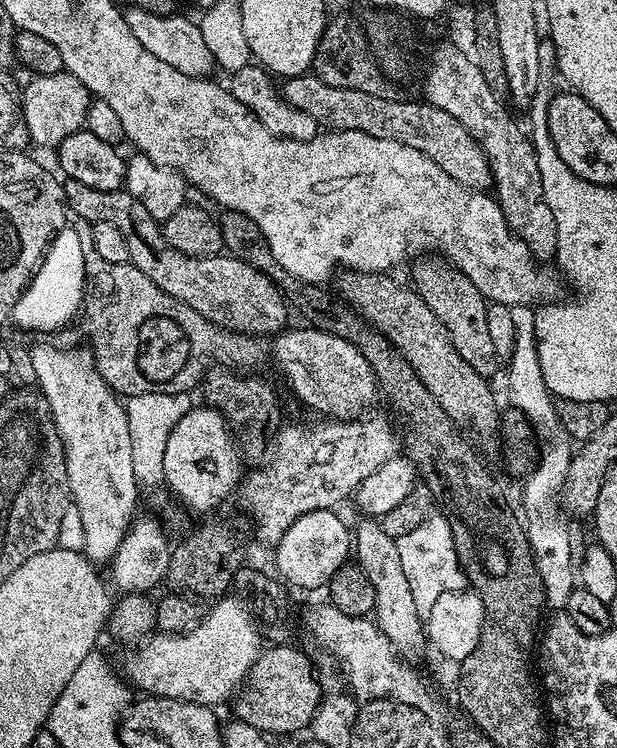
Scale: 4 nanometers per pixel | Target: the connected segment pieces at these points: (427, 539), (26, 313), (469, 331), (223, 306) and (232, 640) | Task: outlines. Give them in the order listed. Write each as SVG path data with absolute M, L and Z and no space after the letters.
M442 514L428 516L410 534L396 538L396 545L398 555L402 557L402 574L406 574L406 582L410 582L410 594L414 596L414 606L418 606L420 613L427 614L430 606L434 606L435 600L440 595L454 590L465 590L464 571L458 562L458 554L454 550L454 534L450 534L450 522L446 522L446 518Z
M64 228L54 238L42 263L15 306L14 318L19 329L50 332L68 323L77 312L86 292L88 261L82 249L80 232Z
M421 259L416 262L421 262L421 264L413 266L413 282L411 281L411 283L414 285L415 292L420 295L422 302L426 302L426 306L430 306L430 310L434 310L434 318L438 318L438 322L442 322L442 326L446 326L446 334L450 334L450 342L454 342L454 350L458 350L458 354L462 354L462 358L466 358L466 362L470 362L470 366L474 366L474 370L492 374L496 368L498 354L494 350L494 338L490 338L490 325L486 323L489 301L485 300L483 294L478 290L478 286L474 286L474 282L470 282L470 278L466 278L457 268L452 267L443 259L432 259L436 260Z
M70 179L63 181L64 188L68 191L68 199L70 206L74 210L74 214L81 216L84 222L91 225L97 224L98 222L111 222L114 226L118 226L118 231L122 233L126 238L126 246L130 246L130 261L135 264L138 270L142 270L142 274L146 274L146 278L150 278L150 282L154 282L154 286L158 286L158 290L162 290L166 294L170 294L174 298L178 298L178 302L186 302L186 306L190 306L190 310L198 310L198 314L202 314L202 318L206 318L210 322L214 322L219 328L225 328L231 332L241 332L247 336L272 338L275 337L277 332L285 331L286 325L289 323L288 312L290 316L290 308L286 303L283 296L280 295L280 290L277 281L273 280L271 276L267 276L265 272L260 272L254 266L250 266L245 260L238 260L231 254L221 254L218 256L189 256L187 252L178 250L174 246L170 246L170 242L164 236L164 229L161 221L155 220L150 216L146 206L138 202L138 200L129 194L125 190L94 190L94 186L85 186L83 182L74 182Z
M220 598L211 605L212 609L205 611L200 617L195 626L188 629L186 632L177 632L175 634L153 634L143 641L139 646L133 647L132 652L128 656L128 661L125 662L124 668L122 667L123 675L126 677L127 683L133 689L141 688L141 693L150 696L165 696L166 698L174 698L175 700L185 700L186 702L194 702L195 704L207 704L209 706L217 706L216 704L224 704L233 699L236 693L244 686L244 681L248 679L250 670L254 666L254 662L260 657L262 651L262 637L260 635L259 627L255 620L252 618L252 613L240 603L239 599Z

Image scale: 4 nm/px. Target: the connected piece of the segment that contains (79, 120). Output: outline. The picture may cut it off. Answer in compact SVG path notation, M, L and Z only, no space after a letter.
M62 71L53 76L36 76L22 88L22 119L29 141L40 148L59 149L62 141L85 127L90 93L78 78Z

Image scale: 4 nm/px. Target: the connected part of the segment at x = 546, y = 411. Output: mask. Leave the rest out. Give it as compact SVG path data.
M514 304L511 305L512 313L510 314L510 318L514 321L514 346L512 347L510 355L507 357L508 360L508 400L513 404L514 407L517 408L518 411L521 412L522 415L525 416L526 419L529 420L530 423L533 424L534 427L537 428L538 431L544 435L544 449L540 452L540 461L535 464L534 467L527 473L528 477L524 480L524 516L523 519L526 521L526 531L528 533L528 541L530 542L530 546L532 547L532 557L534 558L534 562L538 566L538 574L542 578L542 586L544 587L544 603L547 605L549 609L552 610L563 610L566 606L567 600L570 598L570 594L575 588L578 587L578 568L574 563L574 556L572 560L572 536L568 533L568 524L563 520L565 517L562 515L562 508L558 501L562 496L562 489L564 487L564 483L566 482L566 478L568 477L568 471L570 470L570 462L572 461L572 454L574 451L574 441L572 437L566 434L566 430L562 426L562 422L558 418L558 414L556 413L556 400L552 395L552 391L548 389L546 386L546 382L542 378L542 366L538 366L538 350L536 349L536 335L534 334L534 326L536 325L536 313L537 309L535 307L529 306L527 304Z

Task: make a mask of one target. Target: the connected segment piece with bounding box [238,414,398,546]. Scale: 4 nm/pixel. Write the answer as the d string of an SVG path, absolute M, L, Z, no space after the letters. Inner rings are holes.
M368 414L351 420L321 419L321 424L313 428L299 428L296 424L285 423L274 437L274 447L270 452L270 459L257 472L252 472L243 477L238 485L239 507L245 516L254 525L255 539L260 539L268 546L274 546L306 514L314 510L335 509L336 505L348 499L355 493L356 488L370 478L379 466L392 460L398 452L398 436L394 434L391 424L382 416Z

